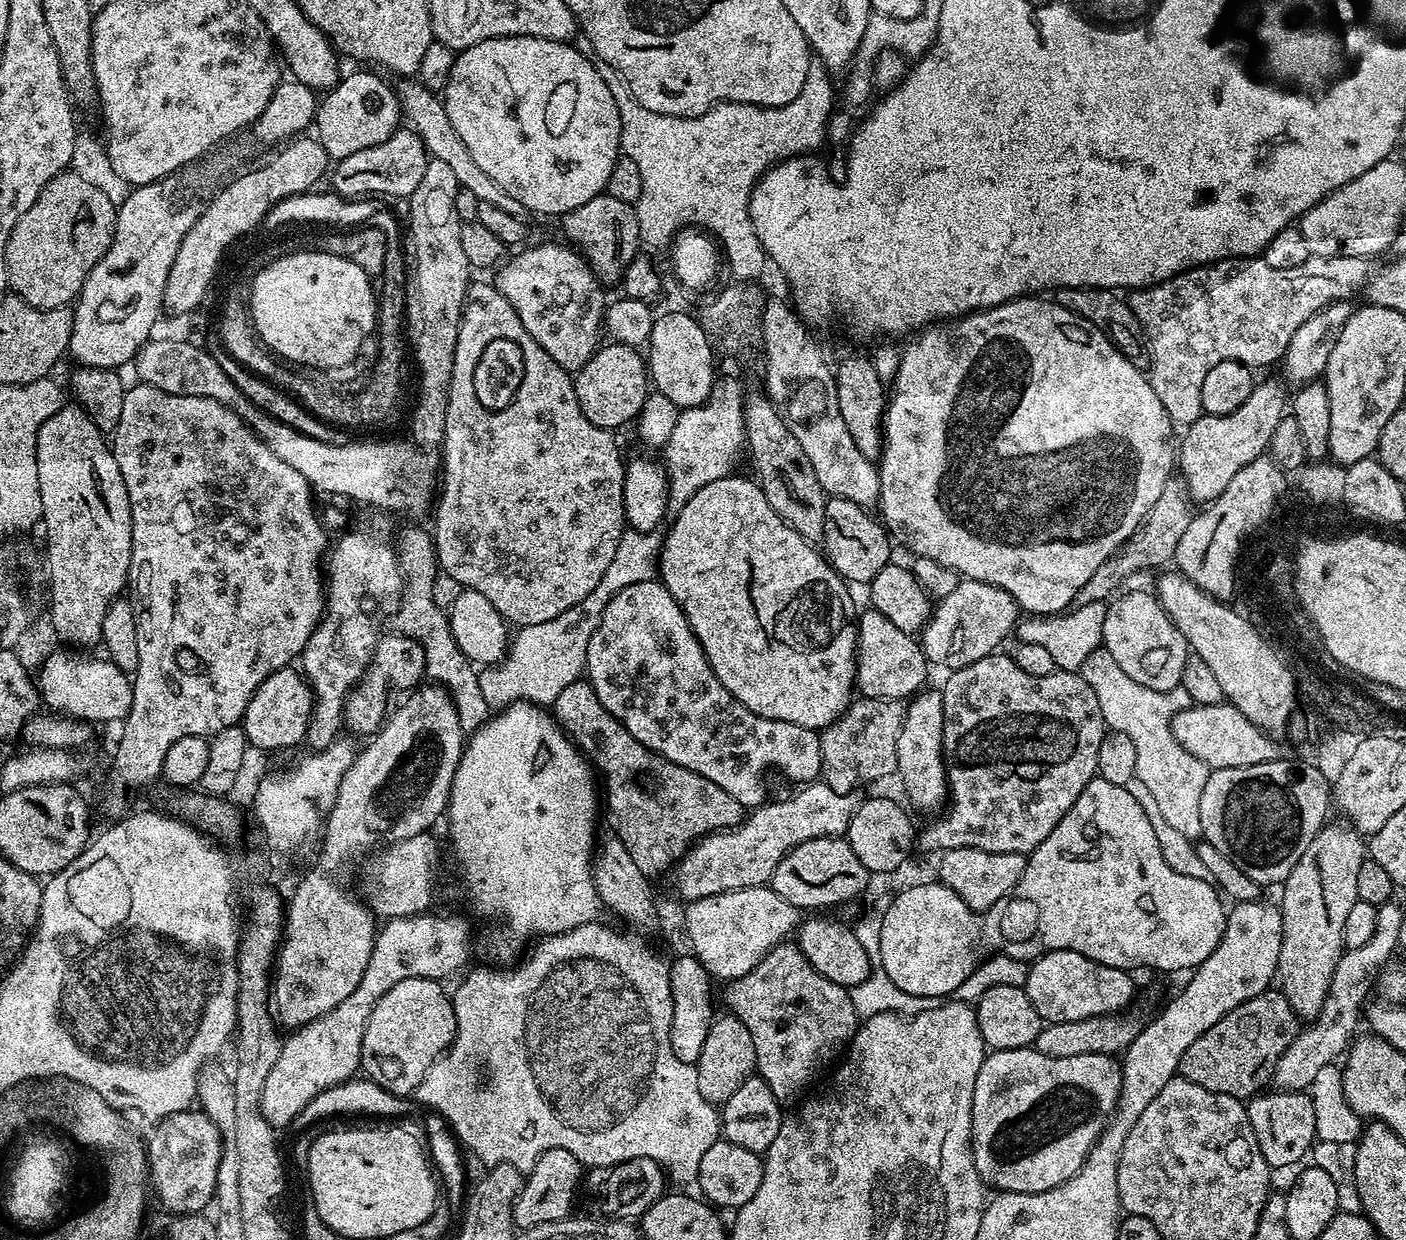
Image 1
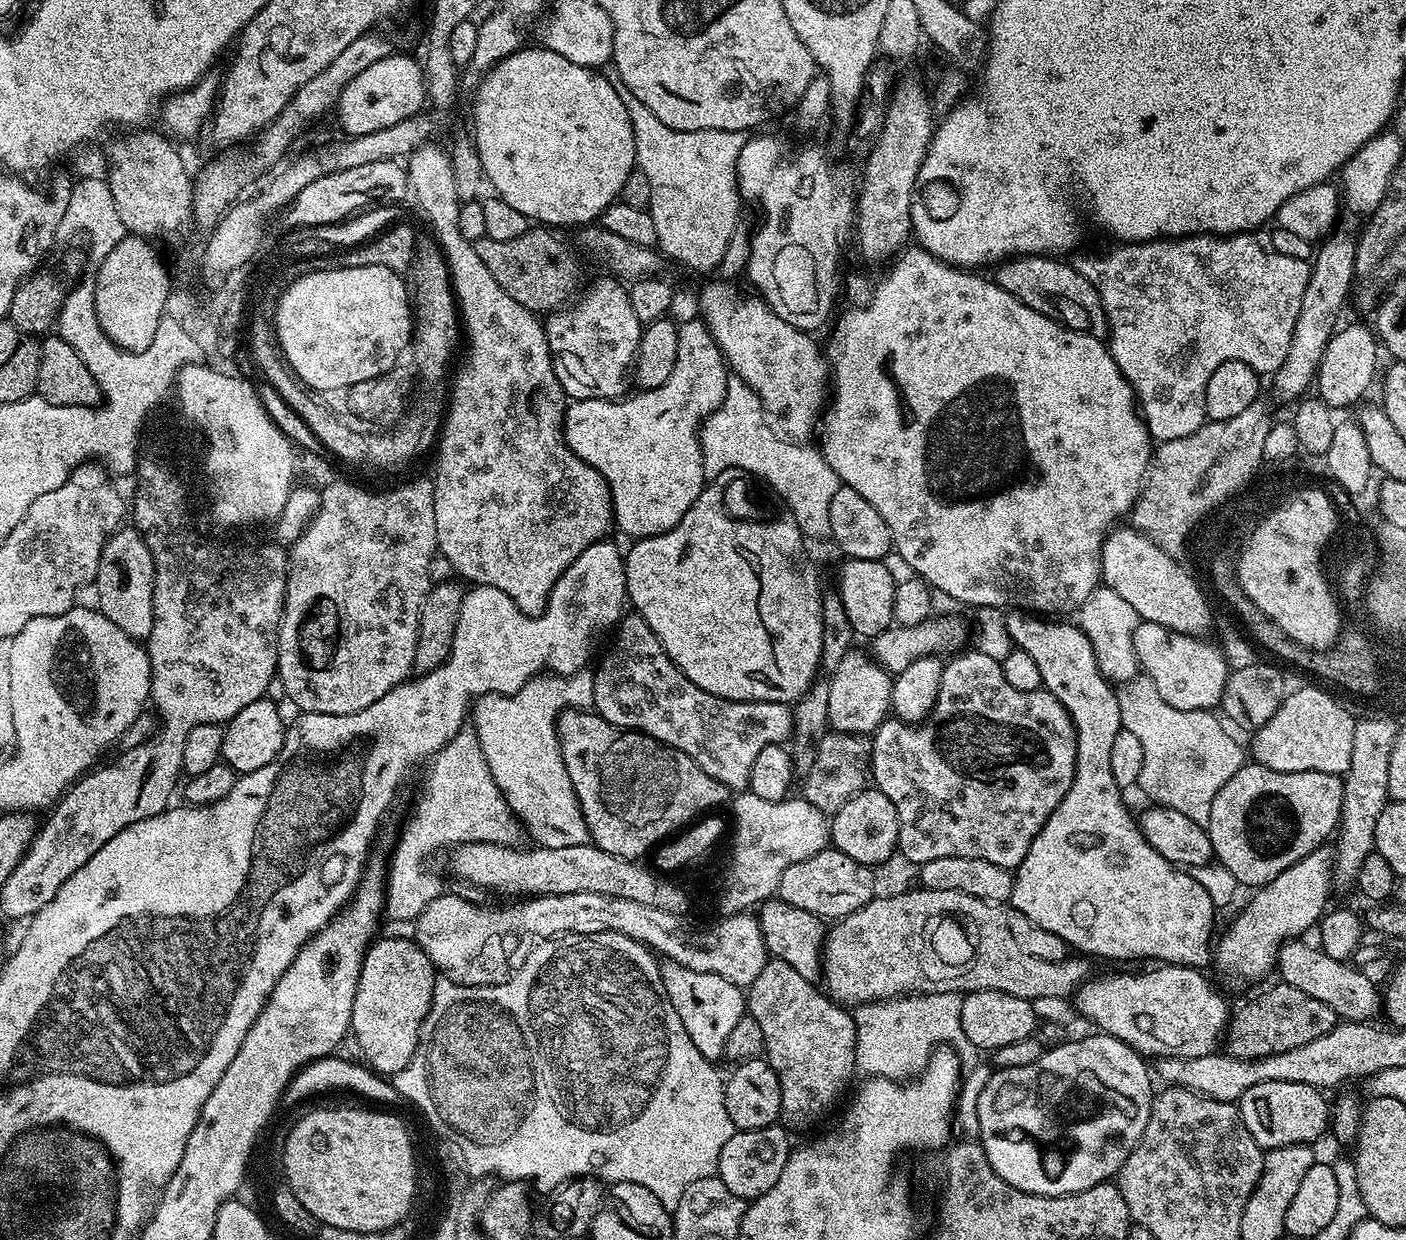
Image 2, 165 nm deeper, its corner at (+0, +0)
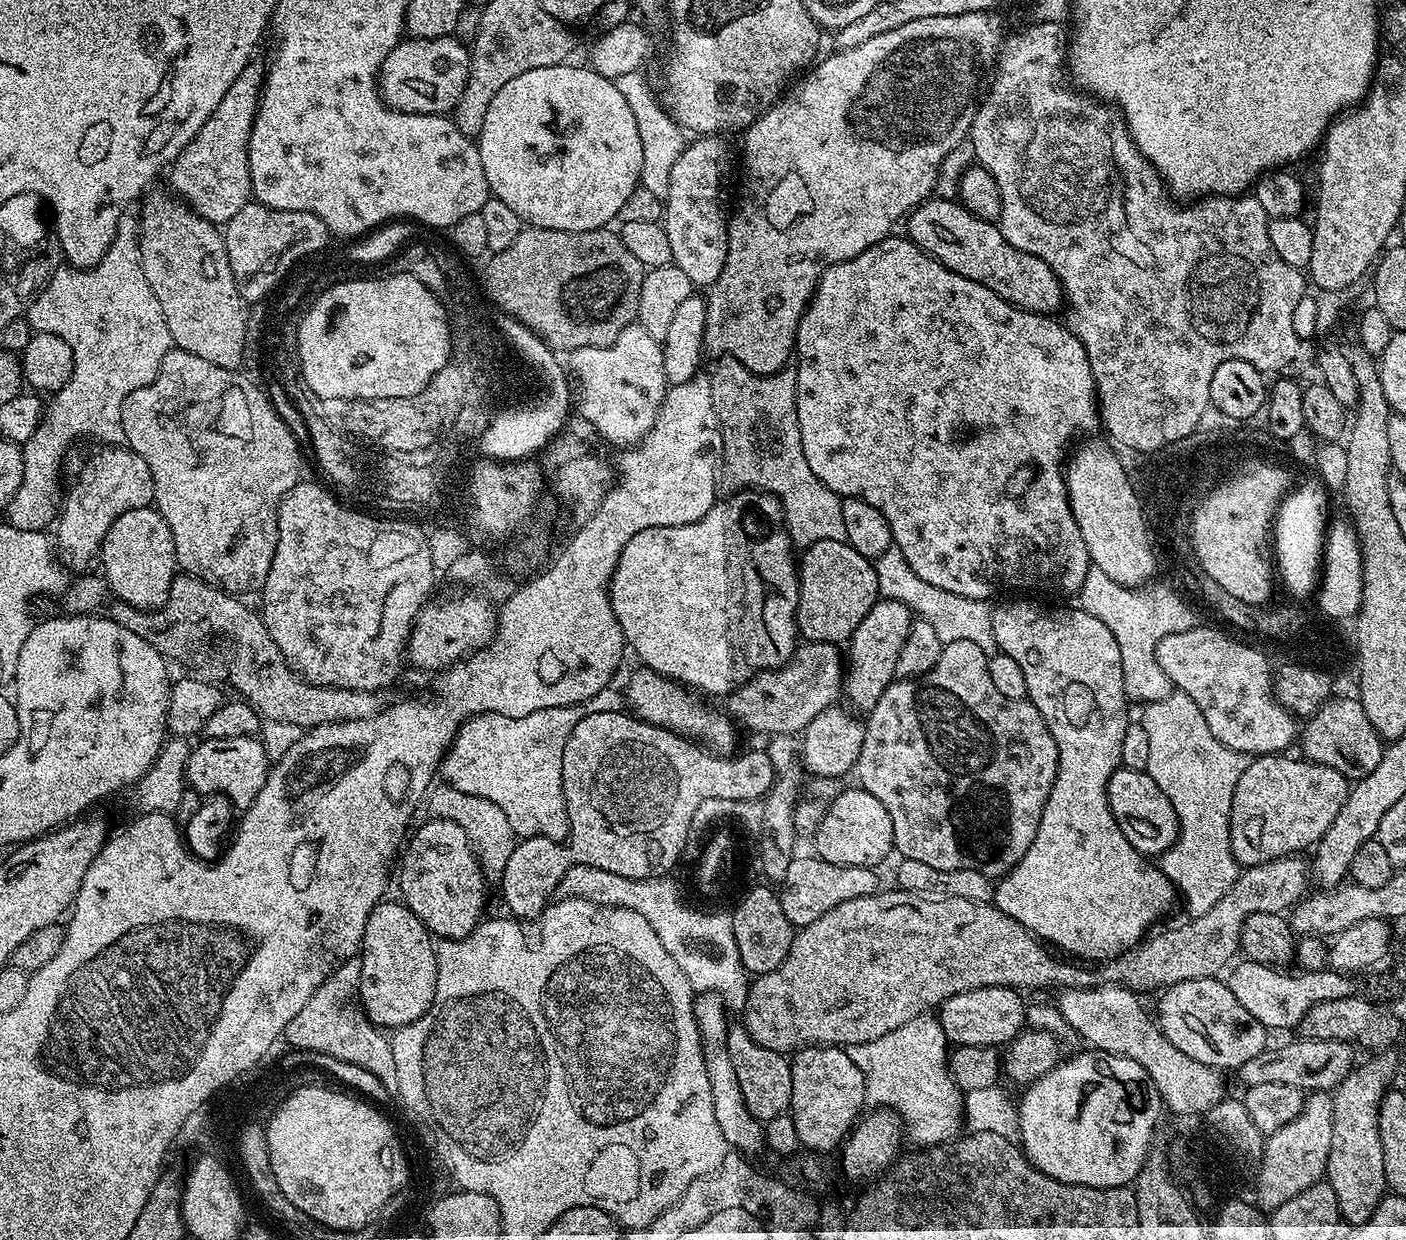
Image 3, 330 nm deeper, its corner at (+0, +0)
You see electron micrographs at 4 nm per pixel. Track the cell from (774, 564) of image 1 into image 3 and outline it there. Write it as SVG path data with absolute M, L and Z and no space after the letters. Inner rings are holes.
M736 490L728 497L717 499L716 505L710 509L698 522L690 522L686 526L662 526L661 528L647 528L620 551L618 566L612 575L610 595L612 609L622 626L625 645L640 659L639 663L646 668L652 668L660 676L666 676L678 684L687 686L701 693L713 692L723 697L739 688L745 680L770 668L780 668L798 647L798 633L796 631L796 607L798 606L798 590L800 589L800 574L798 560L794 555L794 545L791 535L786 531L786 513L779 500L771 492L759 490Z

